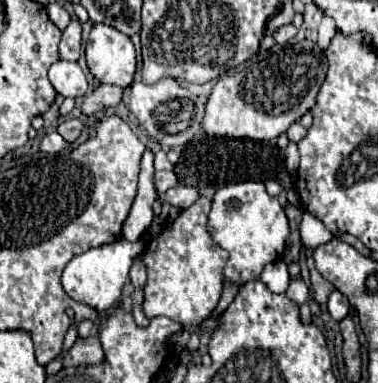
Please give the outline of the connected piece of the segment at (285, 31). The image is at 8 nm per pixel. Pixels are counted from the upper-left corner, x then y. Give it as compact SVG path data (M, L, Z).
M286 24L286 26L280 26L272 36L274 36L274 40L278 44L286 44L286 42L290 42L296 36L296 28L292 24Z

